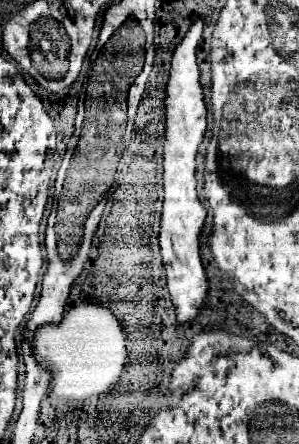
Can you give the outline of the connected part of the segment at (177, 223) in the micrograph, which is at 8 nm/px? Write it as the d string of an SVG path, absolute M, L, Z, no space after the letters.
M195 21L195 27L189 29L185 39L173 53L171 61L171 79L167 83L167 111L165 111L165 153L163 153L163 185L165 185L165 201L161 215L161 257L167 271L167 287L171 293L171 301L175 305L177 323L185 325L195 321L201 309L207 303L207 273L199 253L199 237L205 227L207 211L197 195L195 181L195 157L197 149L203 141L207 129L207 107L205 95L201 87L201 71L197 63L197 51L201 41L203 23Z

